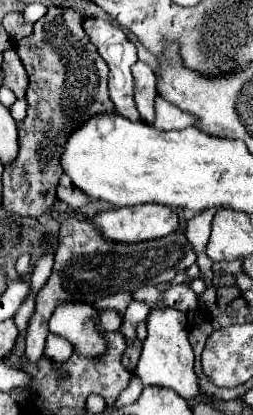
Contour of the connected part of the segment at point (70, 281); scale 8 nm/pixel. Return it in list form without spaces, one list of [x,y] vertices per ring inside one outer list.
[[[75,217],[65,219],[59,229],[59,247],[55,253],[53,273],[41,287],[41,291],[37,291],[37,305],[33,311],[33,319],[29,321],[29,331],[25,337],[27,345],[25,353],[29,361],[37,363],[43,357],[45,337],[49,333],[47,321],[49,315],[53,315],[57,303],[65,301],[93,303],[99,297],[107,297],[119,291],[133,293],[143,285],[169,283],[177,275],[177,271],[189,269],[193,263],[195,263],[195,253],[185,235],[171,233],[167,237],[149,243],[117,245],[117,243],[105,243],[89,221],[81,221]]]

